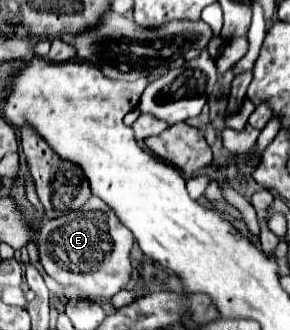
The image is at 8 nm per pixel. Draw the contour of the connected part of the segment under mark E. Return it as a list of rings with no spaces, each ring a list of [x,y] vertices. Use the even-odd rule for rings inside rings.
[[[91,197],[81,209],[77,209],[73,213],[67,213],[59,219],[51,219],[51,221],[45,219],[41,229],[39,229],[39,251],[41,251],[41,265],[45,267],[45,271],[51,277],[55,277],[57,283],[77,285],[93,297],[107,297],[109,299],[129,283],[129,279],[131,279],[129,255],[131,255],[133,245],[135,245],[133,233],[125,225],[121,225],[115,211],[111,211],[111,207],[105,201],[101,201],[99,197]],[[103,235],[109,235],[111,249],[109,249],[109,245],[107,245],[107,249],[103,249],[105,239],[99,239]]]

